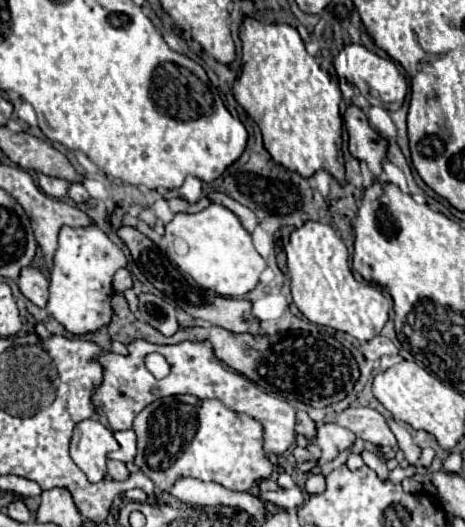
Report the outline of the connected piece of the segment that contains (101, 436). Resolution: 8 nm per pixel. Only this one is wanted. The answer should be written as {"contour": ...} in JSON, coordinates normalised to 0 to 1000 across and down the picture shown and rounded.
{"contour":[[[206,795],[163,803],[151,837],[151,867],[185,898],[189,913],[211,917],[228,901],[228,863],[249,852],[249,833],[232,810]]]}

